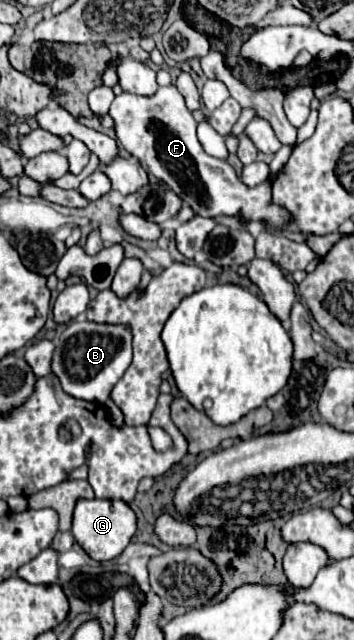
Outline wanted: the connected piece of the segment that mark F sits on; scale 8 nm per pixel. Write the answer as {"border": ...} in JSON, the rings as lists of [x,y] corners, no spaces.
{"border":[[[163,86],[151,98],[121,92],[119,96],[115,96],[109,114],[115,120],[115,132],[123,148],[139,162],[147,164],[149,172],[165,182],[175,194],[179,194],[183,202],[195,210],[195,214],[209,218],[243,214],[247,222],[257,220],[283,226],[287,224],[287,210],[271,204],[269,182],[247,188],[225,160],[213,158],[203,150],[195,134],[197,122],[187,110],[177,86]]]}

